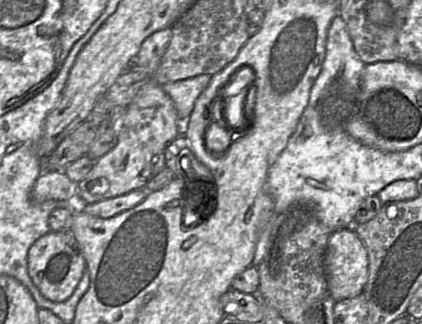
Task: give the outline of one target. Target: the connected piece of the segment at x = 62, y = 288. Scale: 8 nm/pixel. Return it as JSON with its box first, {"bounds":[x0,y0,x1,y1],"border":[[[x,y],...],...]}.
{"bounds":[28,231,86,302],"border":[[[49,231],[28,251],[28,273],[40,293],[52,302],[66,301],[75,291],[86,267],[71,233]]]}

